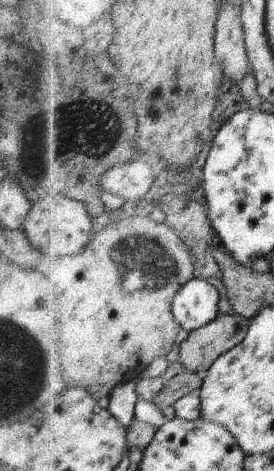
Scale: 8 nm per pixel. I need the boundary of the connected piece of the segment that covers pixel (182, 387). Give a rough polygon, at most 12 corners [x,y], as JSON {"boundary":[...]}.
{"boundary":[[197,372],[180,373],[154,402],[162,410],[175,406],[206,378]]}

